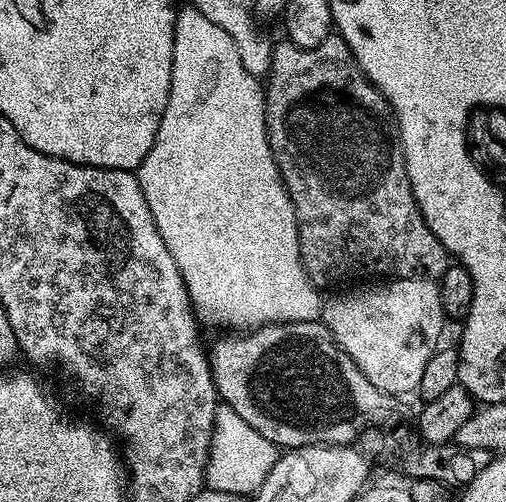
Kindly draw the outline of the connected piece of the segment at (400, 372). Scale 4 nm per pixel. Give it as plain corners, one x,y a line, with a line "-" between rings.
387,279
378,282
374,292
370,288
362,288
359,292
346,292
343,296
334,296
322,306
322,323
332,334
332,338
356,362
356,366
381,392
399,394
417,389
420,377
424,375
424,366
428,366
428,358
440,347
438,339
442,336
444,313
440,302
440,290
432,280
395,280

